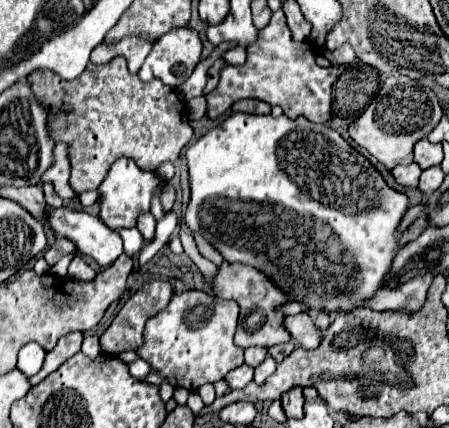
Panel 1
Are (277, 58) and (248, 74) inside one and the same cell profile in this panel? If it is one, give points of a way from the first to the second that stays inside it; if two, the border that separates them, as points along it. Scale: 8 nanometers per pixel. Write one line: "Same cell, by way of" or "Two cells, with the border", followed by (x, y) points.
Same cell, by way of (268, 72)

